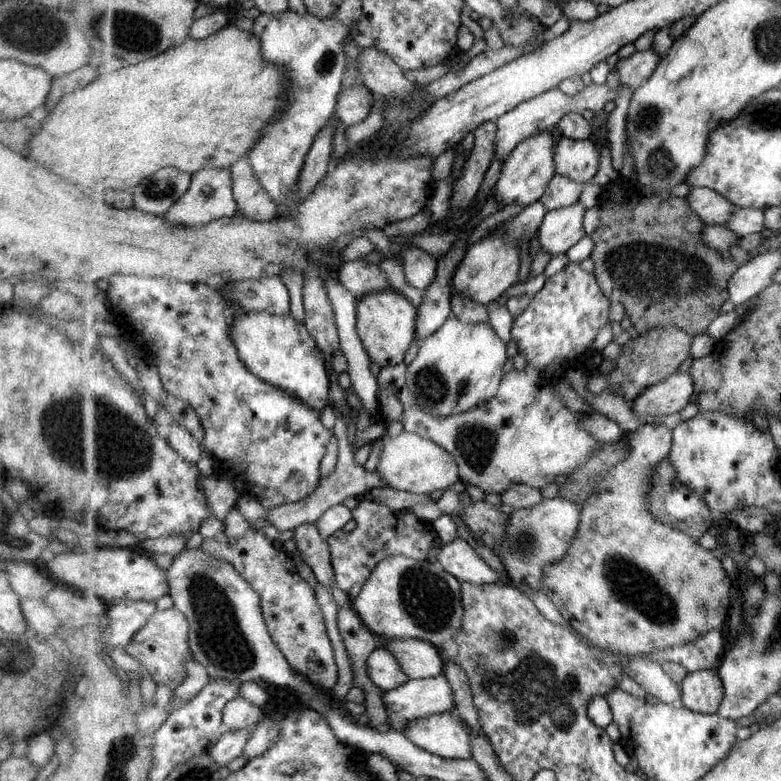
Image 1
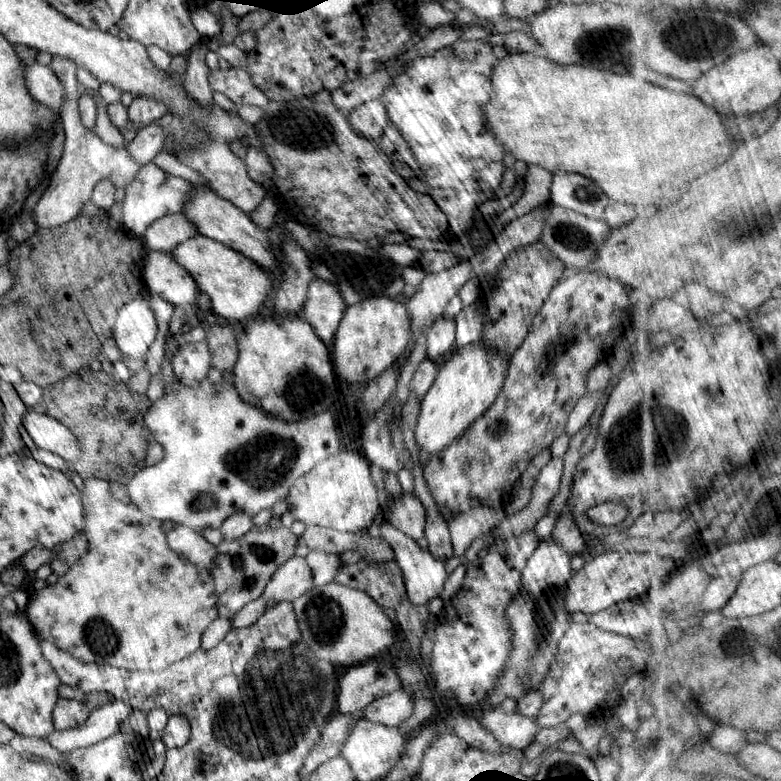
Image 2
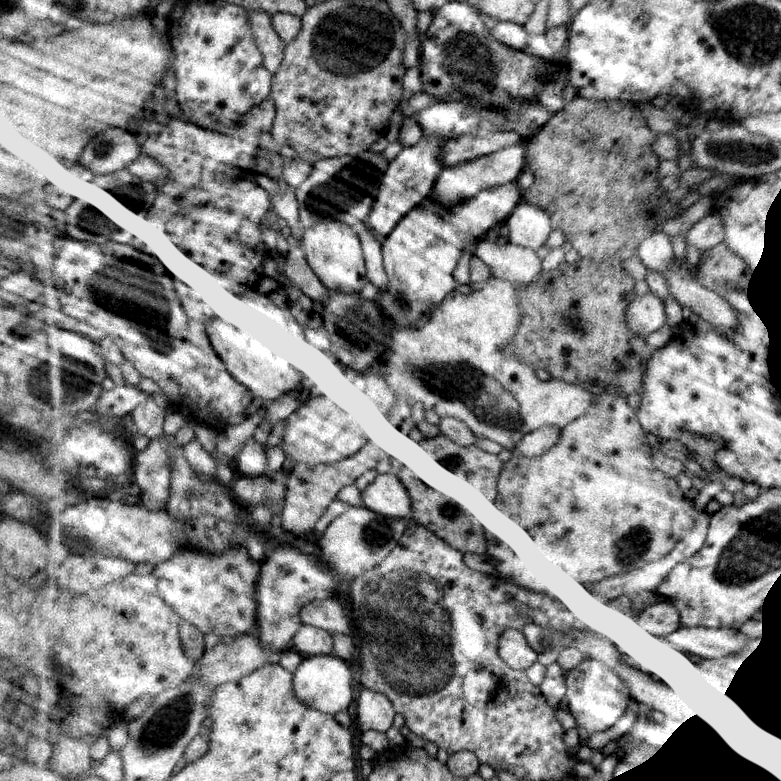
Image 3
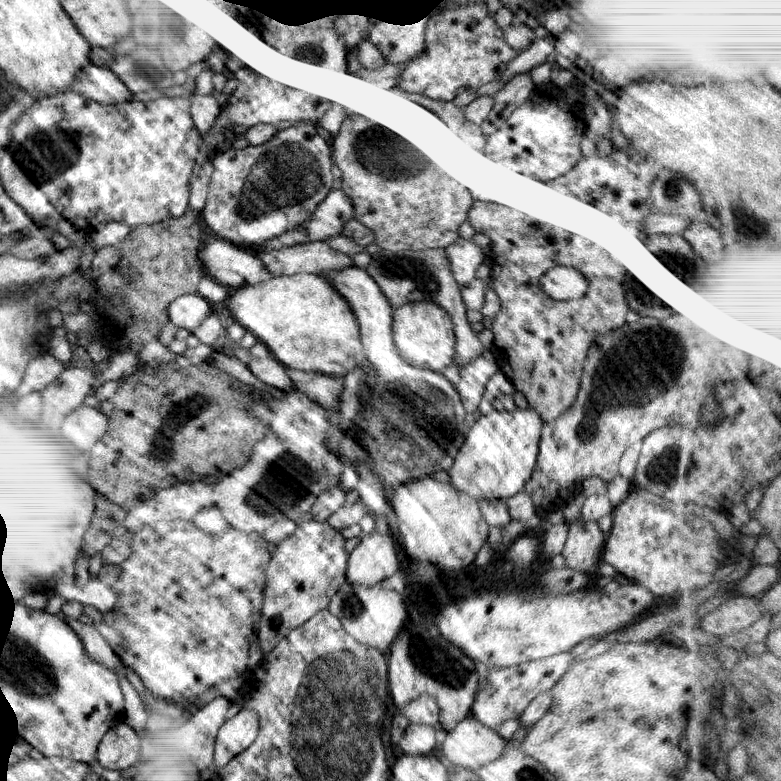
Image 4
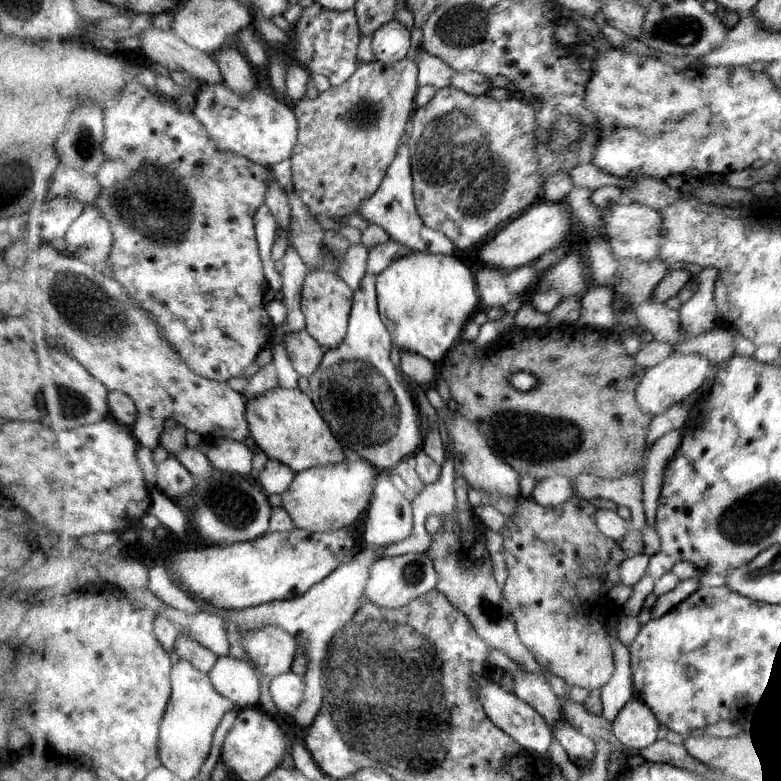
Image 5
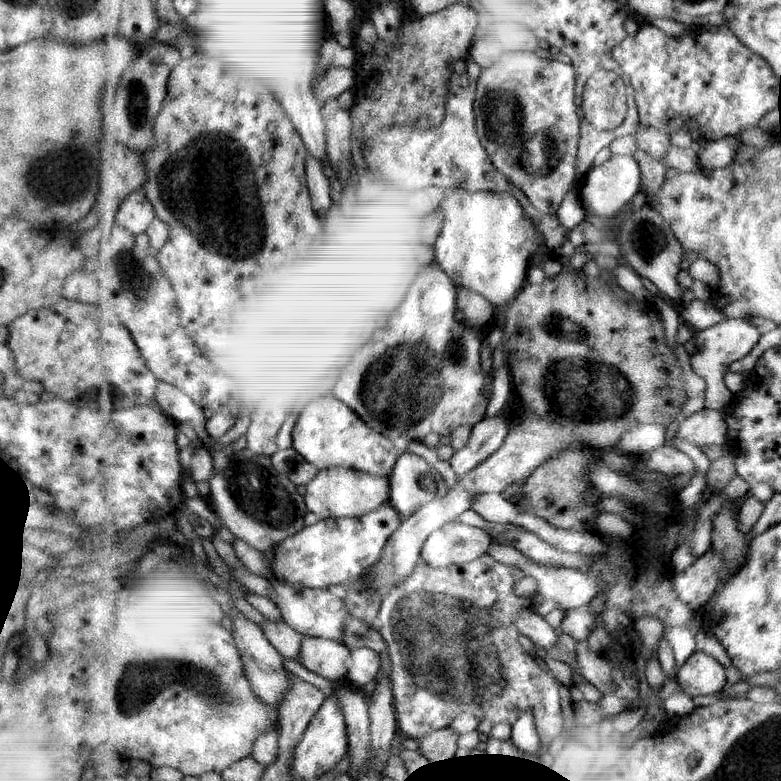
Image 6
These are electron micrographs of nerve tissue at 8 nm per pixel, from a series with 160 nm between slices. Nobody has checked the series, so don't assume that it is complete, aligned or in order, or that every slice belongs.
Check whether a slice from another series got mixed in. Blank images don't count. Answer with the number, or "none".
none

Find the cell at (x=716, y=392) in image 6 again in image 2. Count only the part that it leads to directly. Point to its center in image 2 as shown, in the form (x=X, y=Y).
(x=47, y=434)

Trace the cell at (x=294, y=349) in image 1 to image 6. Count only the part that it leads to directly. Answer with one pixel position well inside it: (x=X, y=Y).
(x=326, y=433)

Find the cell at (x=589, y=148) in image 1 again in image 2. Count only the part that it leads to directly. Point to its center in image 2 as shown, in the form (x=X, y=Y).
(x=152, y=194)

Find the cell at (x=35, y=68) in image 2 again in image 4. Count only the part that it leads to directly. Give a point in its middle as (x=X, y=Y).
(x=100, y=84)

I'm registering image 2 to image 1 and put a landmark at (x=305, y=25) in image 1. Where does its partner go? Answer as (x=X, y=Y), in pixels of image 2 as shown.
(x=414, y=56)

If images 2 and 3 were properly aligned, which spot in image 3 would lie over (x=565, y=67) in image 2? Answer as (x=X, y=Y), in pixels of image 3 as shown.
(x=111, y=21)

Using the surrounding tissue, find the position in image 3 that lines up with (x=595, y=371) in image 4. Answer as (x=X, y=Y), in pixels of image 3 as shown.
(x=162, y=292)

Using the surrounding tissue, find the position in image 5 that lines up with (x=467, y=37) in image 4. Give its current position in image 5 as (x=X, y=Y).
(x=317, y=16)

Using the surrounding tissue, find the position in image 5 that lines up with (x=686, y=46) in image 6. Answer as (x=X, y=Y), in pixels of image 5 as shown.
(x=683, y=87)

